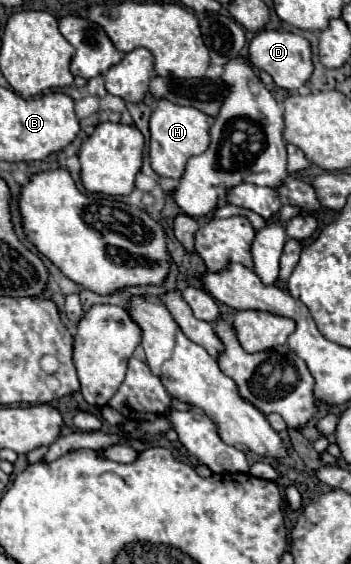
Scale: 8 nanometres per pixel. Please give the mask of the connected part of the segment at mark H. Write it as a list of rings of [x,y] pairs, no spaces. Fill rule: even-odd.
[[[158,100],[150,116],[150,164],[158,176],[180,180],[190,156],[202,154],[210,144],[210,122],[204,112],[192,106],[178,106],[170,100]]]

